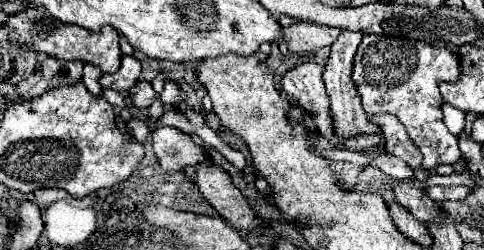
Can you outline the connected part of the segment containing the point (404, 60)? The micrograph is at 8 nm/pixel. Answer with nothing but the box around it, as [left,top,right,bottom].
[352,33,461,171]

